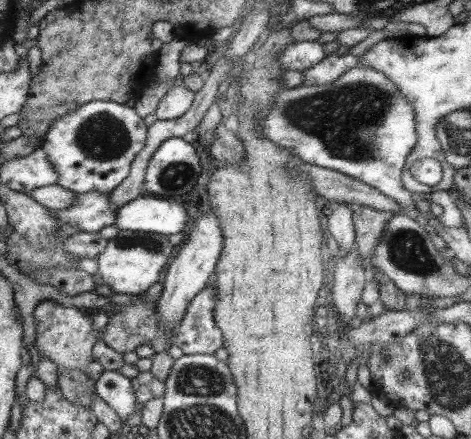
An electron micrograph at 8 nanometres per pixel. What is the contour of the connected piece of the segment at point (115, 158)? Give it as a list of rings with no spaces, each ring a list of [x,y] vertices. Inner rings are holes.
[[[90,101],[74,111],[54,119],[54,124],[43,134],[41,148],[49,156],[58,172],[56,184],[77,194],[109,193],[128,176],[130,165],[144,148],[146,124],[135,110],[112,101]]]

